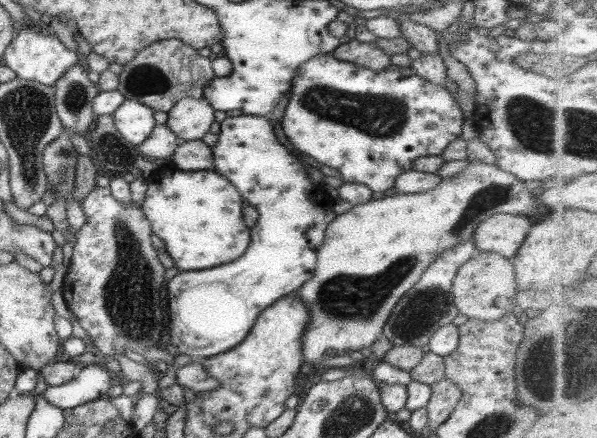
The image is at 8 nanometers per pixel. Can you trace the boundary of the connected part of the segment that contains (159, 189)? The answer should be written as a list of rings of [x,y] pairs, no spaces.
[[[173,164],[160,167],[147,179],[144,200],[138,207],[149,222],[151,232],[163,242],[165,254],[179,270],[201,270],[227,264],[249,246],[249,228],[241,222],[241,198],[235,188],[212,169],[182,171]]]

